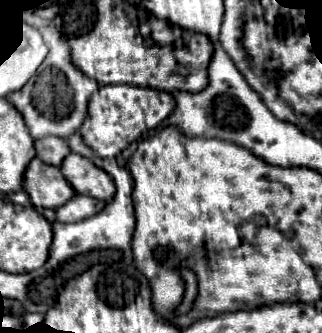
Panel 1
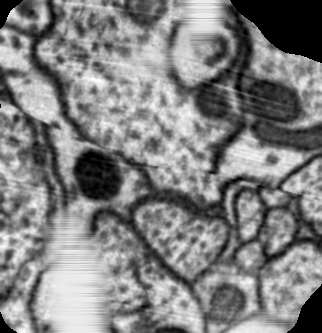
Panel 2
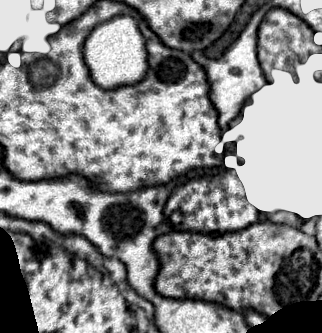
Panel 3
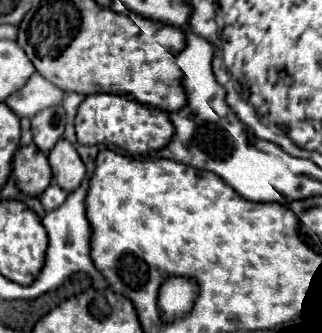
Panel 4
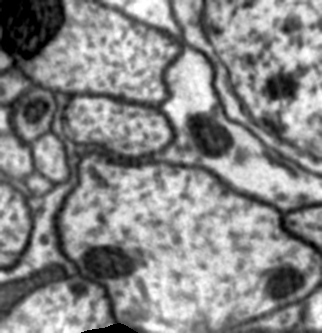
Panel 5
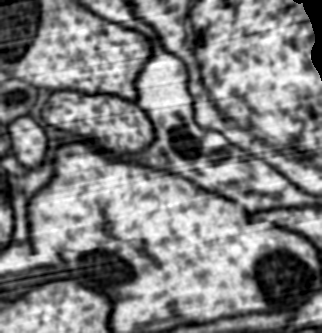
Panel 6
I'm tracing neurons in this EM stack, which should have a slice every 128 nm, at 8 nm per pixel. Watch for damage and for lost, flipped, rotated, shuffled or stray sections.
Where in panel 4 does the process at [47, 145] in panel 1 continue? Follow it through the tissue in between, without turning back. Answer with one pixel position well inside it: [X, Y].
[48, 129]

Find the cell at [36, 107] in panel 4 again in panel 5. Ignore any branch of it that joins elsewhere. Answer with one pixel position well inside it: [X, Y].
[7, 90]

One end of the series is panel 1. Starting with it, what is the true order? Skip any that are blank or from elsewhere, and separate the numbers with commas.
1, 2, 3, 4, 5, 6

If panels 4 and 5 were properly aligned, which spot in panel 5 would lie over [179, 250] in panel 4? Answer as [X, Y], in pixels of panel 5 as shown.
[179, 247]

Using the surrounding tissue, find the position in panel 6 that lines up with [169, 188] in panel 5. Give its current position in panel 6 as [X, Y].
[155, 187]

